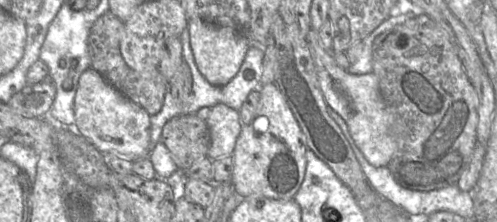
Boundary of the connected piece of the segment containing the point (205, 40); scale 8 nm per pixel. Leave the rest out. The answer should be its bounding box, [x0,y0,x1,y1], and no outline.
[188,18,250,85]

